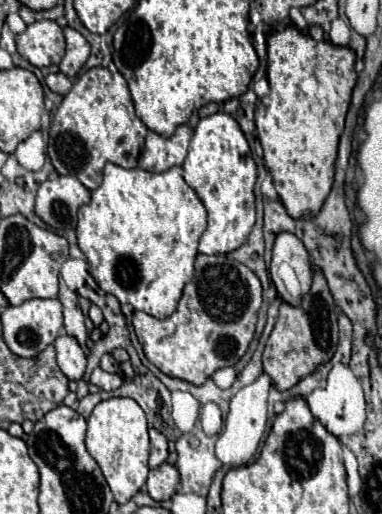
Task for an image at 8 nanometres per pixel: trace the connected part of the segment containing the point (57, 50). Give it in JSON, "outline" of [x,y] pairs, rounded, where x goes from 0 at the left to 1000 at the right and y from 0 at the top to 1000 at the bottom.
{"outline":[[[99,39],[42,70],[42,89],[58,113],[68,113],[84,128],[115,132],[157,125],[173,82],[162,54],[141,39]]]}

